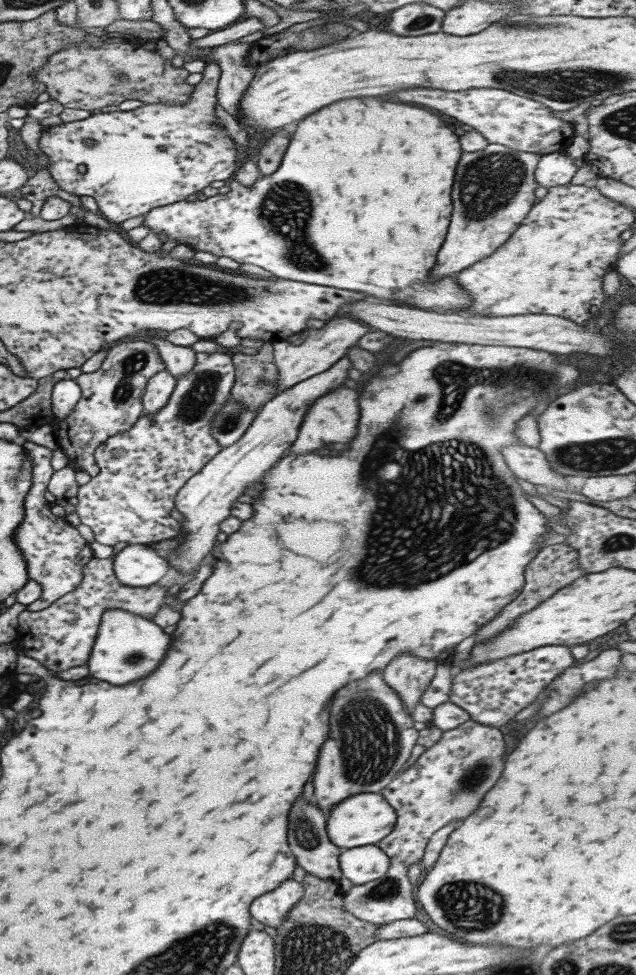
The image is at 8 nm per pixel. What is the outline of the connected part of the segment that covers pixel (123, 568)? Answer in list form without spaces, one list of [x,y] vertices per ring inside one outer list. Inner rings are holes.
[[[128,544],[112,560],[114,575],[123,586],[155,585],[170,567],[149,545]]]

